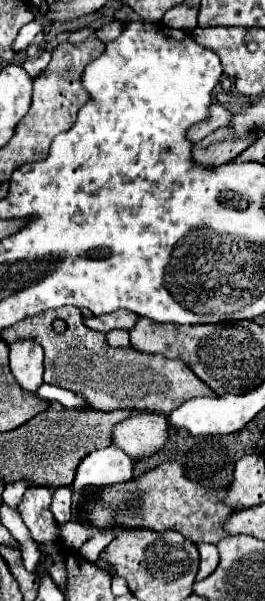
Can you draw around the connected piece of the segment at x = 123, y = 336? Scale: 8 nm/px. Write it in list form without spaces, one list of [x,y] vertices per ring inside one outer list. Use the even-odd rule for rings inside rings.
[[[112,330],[106,334],[106,340],[110,346],[114,348],[128,348],[130,346],[130,338],[128,338],[128,330]]]

